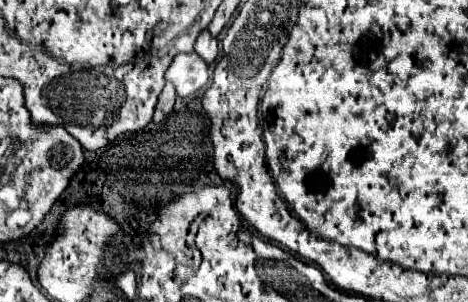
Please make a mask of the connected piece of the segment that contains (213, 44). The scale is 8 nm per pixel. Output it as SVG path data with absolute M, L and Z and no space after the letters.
M203 31L199 37L197 37L197 43L195 43L195 53L205 59L205 63L213 63L219 55L219 47L217 47L217 39L213 39L209 35L209 31Z

